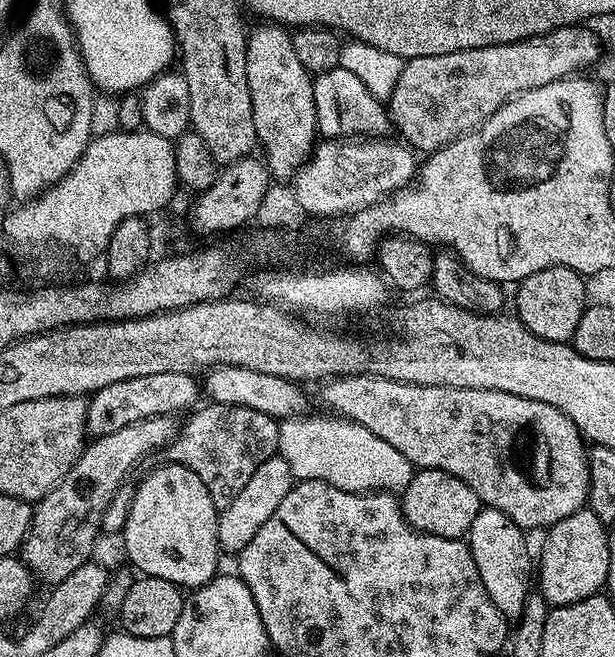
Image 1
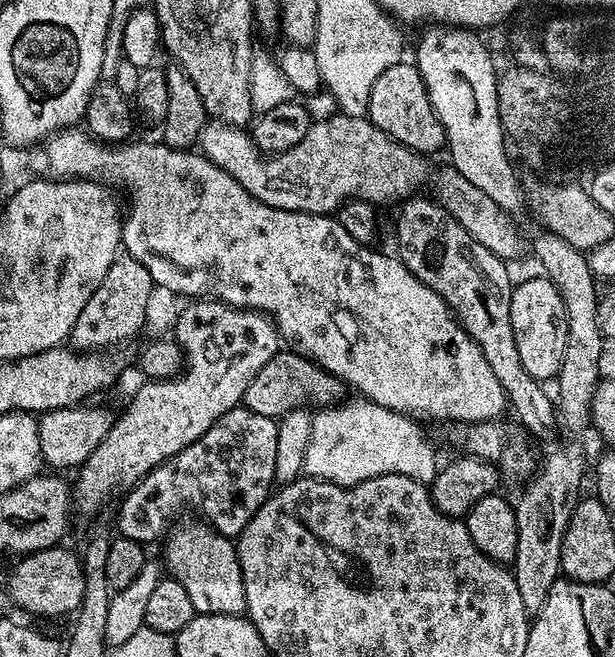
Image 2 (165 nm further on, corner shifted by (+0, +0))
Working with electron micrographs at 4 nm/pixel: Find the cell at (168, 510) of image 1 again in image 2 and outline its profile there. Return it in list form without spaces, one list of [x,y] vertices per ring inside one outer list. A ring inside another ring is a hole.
[[[188,522],[184,526],[173,527],[163,537],[163,563],[167,575],[182,582],[197,614],[241,615],[246,609],[246,594],[236,544],[229,537],[220,535],[210,524],[199,523]]]

